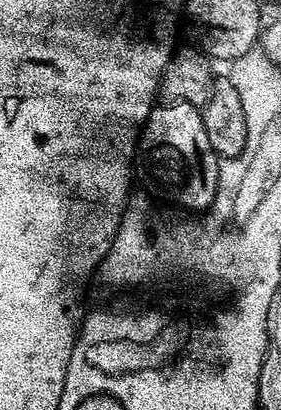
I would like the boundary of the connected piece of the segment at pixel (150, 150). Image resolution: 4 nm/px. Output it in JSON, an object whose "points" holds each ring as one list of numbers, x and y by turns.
{"points":[[161,102,153,107,141,125,135,160,146,182,154,184,167,199,174,200,178,209,201,214,213,207,221,166,217,151,207,138,201,109,194,104]]}

